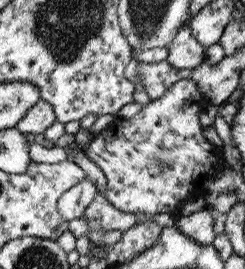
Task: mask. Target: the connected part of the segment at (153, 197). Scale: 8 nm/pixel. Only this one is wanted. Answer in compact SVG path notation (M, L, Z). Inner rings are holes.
M182 79L169 86L159 99L151 100L148 105L132 118L116 119L103 131L102 137L95 136L84 147L86 156L97 164L107 178L106 200L118 212L144 213L174 213L180 204L186 200L204 196L207 184L215 174L226 168L222 148L204 137L204 127L200 125L201 112L198 102L204 95L192 79Z

